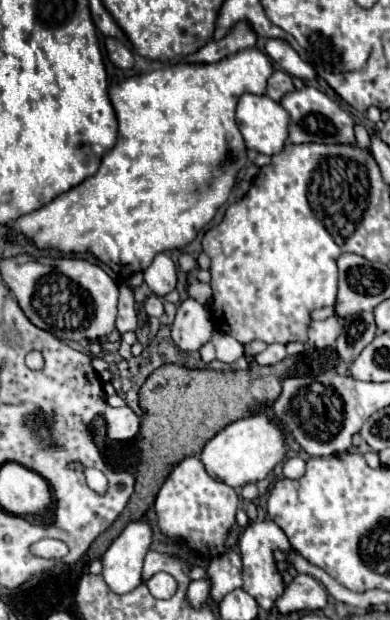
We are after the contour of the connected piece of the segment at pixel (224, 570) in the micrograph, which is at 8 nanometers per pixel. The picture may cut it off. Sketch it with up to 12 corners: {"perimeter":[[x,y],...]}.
{"perimeter":[[236,552],[212,558],[210,596],[218,602],[242,586],[242,560]]}

